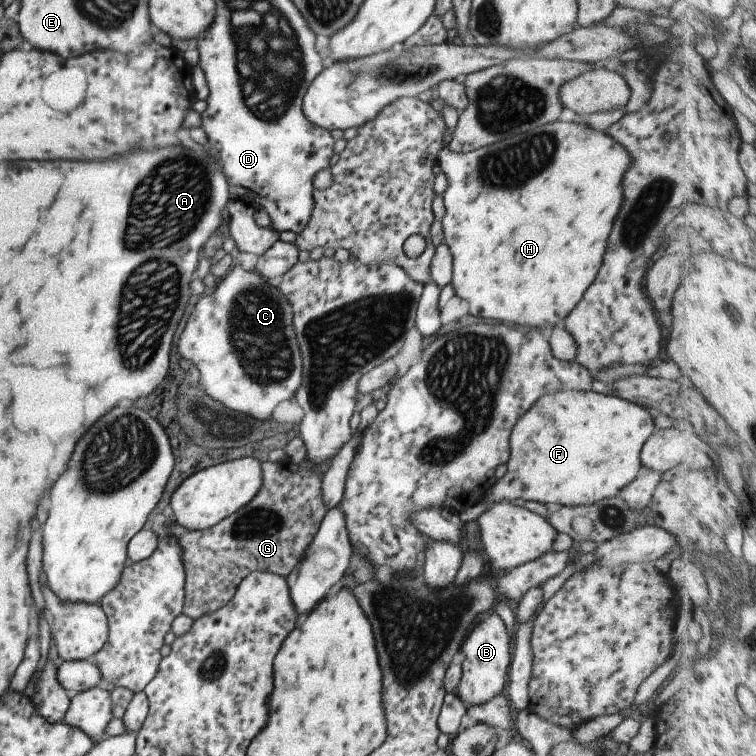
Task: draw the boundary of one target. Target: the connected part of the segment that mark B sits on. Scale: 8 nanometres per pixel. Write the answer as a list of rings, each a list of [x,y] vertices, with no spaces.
[[[491,611],[484,620],[478,620],[476,626],[472,628],[472,632],[464,638],[460,652],[465,654],[465,658],[462,662],[462,676],[456,693],[467,708],[480,706],[480,704],[492,700],[506,688],[508,684],[507,675],[512,660],[510,641],[506,625],[494,611]]]

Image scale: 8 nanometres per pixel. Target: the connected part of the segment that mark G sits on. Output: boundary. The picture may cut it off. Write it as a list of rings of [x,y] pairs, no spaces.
[[[304,457],[299,463],[289,461],[262,463],[262,488],[258,494],[230,516],[208,530],[191,531],[180,526],[173,518],[170,520],[170,534],[178,538],[182,548],[185,574],[185,601],[183,614],[193,621],[201,616],[216,612],[226,606],[234,596],[238,585],[252,572],[272,572],[285,578],[304,558],[306,548],[312,544],[321,520],[327,513],[322,500],[322,478],[325,471],[315,469]]]

